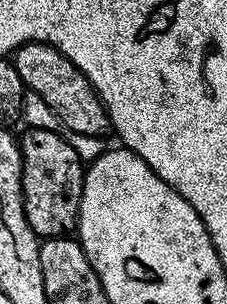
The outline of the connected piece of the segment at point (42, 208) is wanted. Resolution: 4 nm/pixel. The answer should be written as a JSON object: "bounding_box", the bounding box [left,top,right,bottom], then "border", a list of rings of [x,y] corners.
{"bounding_box":[19,128,86,239],"border":[[[29,128],[28,134],[19,138],[20,158],[22,159],[22,195],[24,210],[30,227],[41,239],[63,237],[71,234],[77,228],[80,219],[80,204],[82,203],[82,187],[86,172],[85,162],[80,160],[78,152],[67,141],[63,132]]]}

